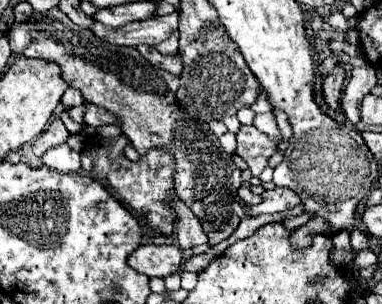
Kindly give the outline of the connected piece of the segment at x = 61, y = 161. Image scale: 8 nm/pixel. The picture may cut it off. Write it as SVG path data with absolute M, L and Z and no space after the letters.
M59 145L57 149L49 149L49 153L45 153L43 163L57 171L57 173L77 173L81 169L81 161L79 161L79 153L71 151L67 145Z

